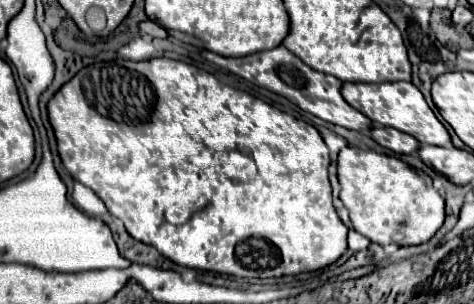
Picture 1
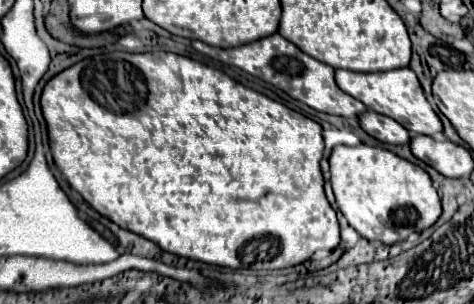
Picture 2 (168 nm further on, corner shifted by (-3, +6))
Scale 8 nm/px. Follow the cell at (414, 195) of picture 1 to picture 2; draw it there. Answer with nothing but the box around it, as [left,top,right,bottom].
[328,146,442,244]

